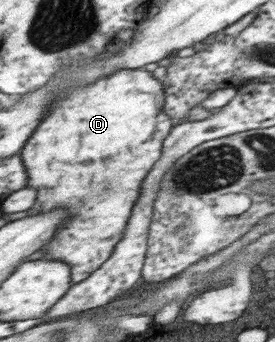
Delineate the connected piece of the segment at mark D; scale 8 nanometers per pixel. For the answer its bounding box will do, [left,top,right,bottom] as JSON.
[19,68,172,285]

